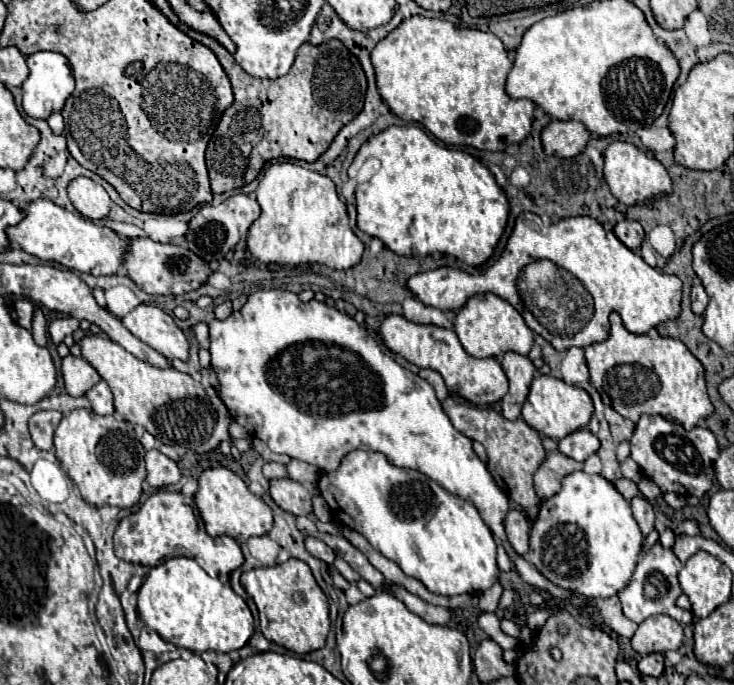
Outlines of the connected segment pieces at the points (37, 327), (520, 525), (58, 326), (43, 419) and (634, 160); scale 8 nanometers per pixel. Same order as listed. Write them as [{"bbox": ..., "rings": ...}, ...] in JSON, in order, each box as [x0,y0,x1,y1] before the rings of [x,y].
[{"bbox":[31,308,47,346],"rings":[[[35,308],[33,312],[33,328],[31,328],[31,334],[35,338],[35,342],[39,346],[45,346],[47,344],[47,320],[41,312],[41,308]]]},{"bbox":[505,510,529,556],"rings":[[[509,510],[505,516],[505,534],[511,548],[523,556],[529,552],[529,524],[527,516],[519,510]]]},{"bbox":[49,318,79,344],"rings":[[[63,318],[63,320],[53,320],[53,322],[49,324],[49,336],[51,336],[51,340],[53,340],[55,344],[59,344],[65,336],[73,334],[77,328],[79,328],[79,322],[75,322],[75,320],[71,320],[71,328],[69,328],[67,318]]]},{"bbox":[29,410,63,450],"rings":[[[41,410],[31,416],[29,432],[31,432],[31,438],[37,448],[41,448],[41,450],[53,448],[53,434],[55,434],[55,428],[61,418],[63,418],[63,414],[57,410]]]},{"bbox":[603,142,673,206],"rings":[[[611,142],[607,146],[607,150],[603,152],[605,158],[605,180],[613,192],[613,196],[617,200],[621,200],[623,204],[631,206],[631,204],[643,204],[645,200],[659,196],[659,194],[671,194],[673,192],[673,184],[671,178],[665,170],[665,166],[657,160],[647,156],[643,150],[639,150],[635,144],[629,142]]]}]

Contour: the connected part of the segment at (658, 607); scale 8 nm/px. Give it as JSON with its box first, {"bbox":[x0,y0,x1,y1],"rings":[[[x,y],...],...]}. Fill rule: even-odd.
{"bbox":[619,544,693,624],"rings":[[[655,544],[639,562],[637,568],[631,576],[631,582],[619,592],[623,614],[633,620],[633,622],[643,622],[649,616],[655,614],[667,614],[679,624],[693,624],[693,612],[691,610],[681,610],[677,608],[675,600],[681,594],[679,582],[677,582],[677,572],[683,568],[683,564],[677,560],[677,556],[671,550],[663,550],[659,544]]]}

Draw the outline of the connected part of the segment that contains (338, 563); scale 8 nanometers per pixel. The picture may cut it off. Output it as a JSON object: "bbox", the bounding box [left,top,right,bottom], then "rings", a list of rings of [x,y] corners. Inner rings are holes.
{"bbox":[333,558,361,584],"rings":[[[337,558],[333,566],[335,566],[335,568],[341,572],[341,576],[343,576],[343,578],[345,578],[349,584],[357,584],[357,582],[361,580],[361,576],[359,576],[359,574],[357,574],[357,572],[355,572],[355,570],[353,570],[353,568],[351,568],[351,566],[345,562],[345,560]]]}

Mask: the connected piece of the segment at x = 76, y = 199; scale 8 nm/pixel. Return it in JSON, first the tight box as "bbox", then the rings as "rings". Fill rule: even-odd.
{"bbox":[69,176,111,220],"rings":[[[77,176],[77,180],[71,180],[69,188],[69,200],[75,206],[77,212],[81,212],[89,220],[101,220],[109,214],[111,198],[105,192],[105,188],[91,178]]]}

